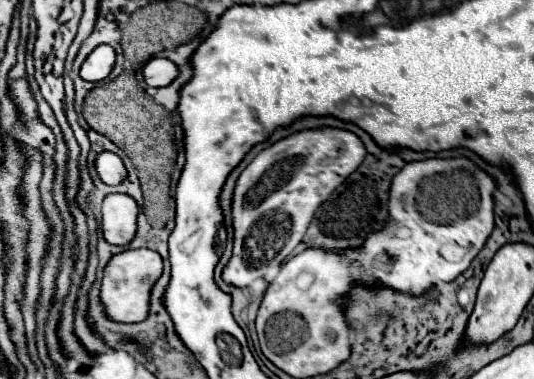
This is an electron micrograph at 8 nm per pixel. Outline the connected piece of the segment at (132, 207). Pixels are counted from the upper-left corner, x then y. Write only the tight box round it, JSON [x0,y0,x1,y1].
[103,195,139,245]

